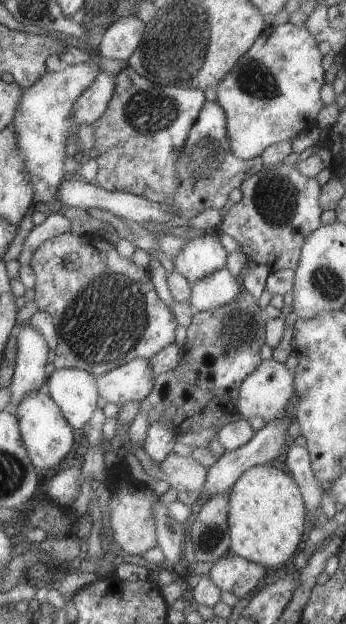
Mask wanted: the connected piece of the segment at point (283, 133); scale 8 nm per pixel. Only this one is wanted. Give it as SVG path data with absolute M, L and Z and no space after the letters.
M289 22L281 26L267 26L249 51L245 52L245 56L237 60L233 70L215 88L216 100L226 115L231 150L237 158L249 160L260 157L269 146L292 140L300 133L317 128L317 117L325 106L320 96L326 76L323 58L318 43L309 34L309 30L304 25L294 26Z

